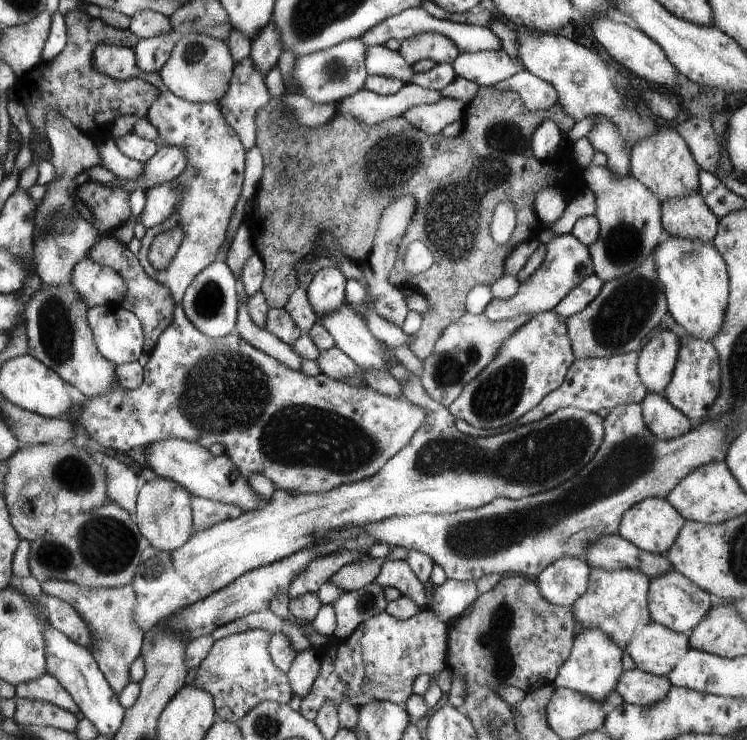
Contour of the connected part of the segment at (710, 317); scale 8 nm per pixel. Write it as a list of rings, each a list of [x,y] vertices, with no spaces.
[[[663,232],[661,242],[653,250],[653,262],[657,268],[657,280],[663,286],[667,298],[667,310],[671,318],[681,324],[687,334],[711,342],[723,324],[729,302],[729,268],[713,240],[703,242],[699,238],[691,240]]]

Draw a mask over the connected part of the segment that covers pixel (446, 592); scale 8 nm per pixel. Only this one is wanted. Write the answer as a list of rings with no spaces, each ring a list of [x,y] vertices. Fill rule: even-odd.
[[[447,578],[445,584],[433,586],[433,596],[431,596],[431,608],[435,616],[443,622],[451,616],[453,620],[461,616],[461,612],[471,606],[477,600],[479,592],[473,580],[453,580]]]

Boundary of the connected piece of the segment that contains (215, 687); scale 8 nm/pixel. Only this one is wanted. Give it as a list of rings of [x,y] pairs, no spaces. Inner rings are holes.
[[[263,630],[229,634],[221,640],[215,640],[207,656],[195,668],[197,672],[191,684],[213,696],[213,704],[219,720],[237,724],[259,702],[279,702],[283,706],[289,704],[293,690],[289,686],[287,674],[283,674],[271,660],[267,648],[269,638],[271,634]]]

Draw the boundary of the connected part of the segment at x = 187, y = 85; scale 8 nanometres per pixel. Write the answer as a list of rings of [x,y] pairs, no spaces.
[[[189,34],[189,36],[179,36],[175,40],[175,46],[167,62],[159,70],[159,76],[163,84],[169,88],[169,92],[173,92],[175,96],[193,104],[211,104],[211,102],[215,104],[225,96],[229,80],[233,78],[233,68],[235,62],[229,54],[227,42],[209,36]]]

